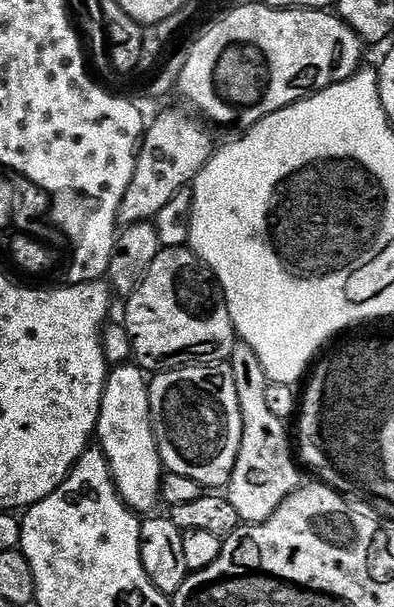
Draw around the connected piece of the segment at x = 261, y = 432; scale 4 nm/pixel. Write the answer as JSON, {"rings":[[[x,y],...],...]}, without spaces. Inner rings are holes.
{"rings":[[[244,343],[235,344],[228,364],[236,379],[236,397],[240,399],[236,412],[242,416],[240,455],[232,471],[228,496],[232,507],[236,507],[239,522],[259,525],[270,518],[287,495],[298,488],[300,465],[292,448],[291,434],[290,437],[286,434],[287,422],[276,419],[268,407],[266,372],[264,367],[260,367],[260,359],[256,359],[256,351]]]}

